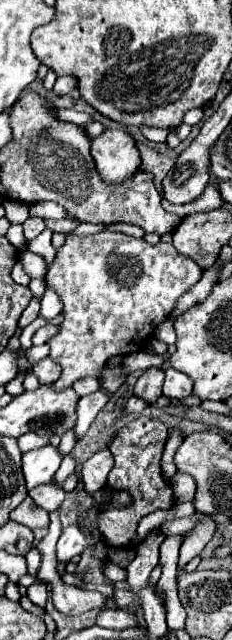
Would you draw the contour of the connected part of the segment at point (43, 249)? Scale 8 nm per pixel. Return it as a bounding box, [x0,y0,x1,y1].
[28,229,56,271]

